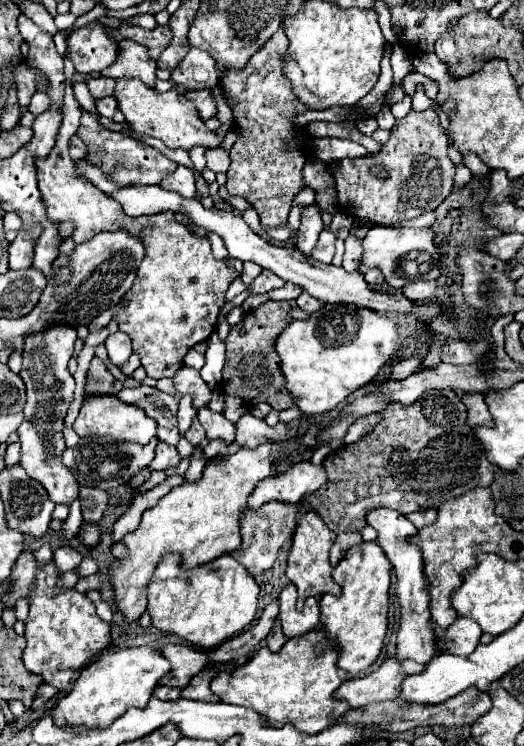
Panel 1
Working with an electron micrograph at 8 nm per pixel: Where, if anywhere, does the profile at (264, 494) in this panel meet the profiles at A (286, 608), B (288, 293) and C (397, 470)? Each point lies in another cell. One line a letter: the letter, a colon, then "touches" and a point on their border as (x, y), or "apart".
A: apart
B: apart
C: touches (320, 487)

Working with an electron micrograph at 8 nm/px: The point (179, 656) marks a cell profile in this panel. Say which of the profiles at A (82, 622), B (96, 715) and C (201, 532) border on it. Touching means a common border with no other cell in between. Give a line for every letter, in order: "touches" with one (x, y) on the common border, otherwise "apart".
A: apart
B: touches (169, 663)
C: apart

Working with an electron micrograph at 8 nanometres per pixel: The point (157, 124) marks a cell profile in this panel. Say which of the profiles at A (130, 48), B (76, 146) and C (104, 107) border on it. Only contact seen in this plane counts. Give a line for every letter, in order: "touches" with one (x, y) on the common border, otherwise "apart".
A: touches (136, 78)
B: apart
C: touches (115, 101)

